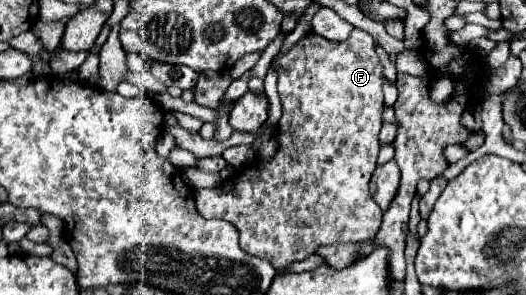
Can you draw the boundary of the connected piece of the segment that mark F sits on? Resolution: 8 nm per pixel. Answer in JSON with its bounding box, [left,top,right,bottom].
[193,29,385,273]

